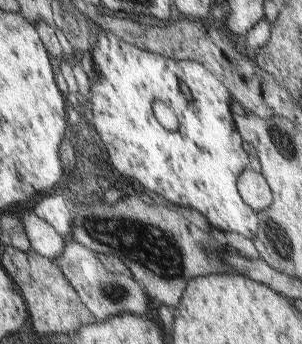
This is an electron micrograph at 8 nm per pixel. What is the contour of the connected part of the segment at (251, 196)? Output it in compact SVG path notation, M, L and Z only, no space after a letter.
M252 169L244 170L235 183L240 198L255 213L262 209L268 209L272 204L272 191L260 173L254 172Z

